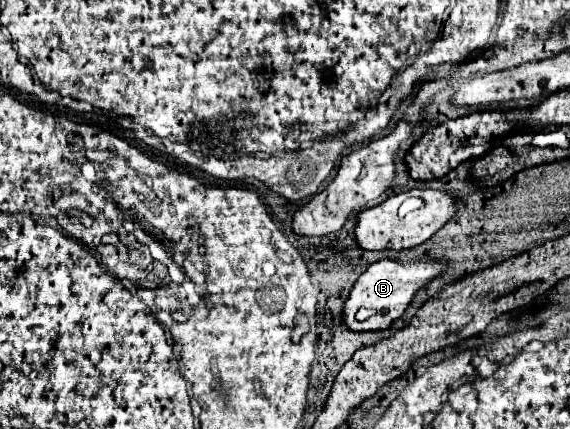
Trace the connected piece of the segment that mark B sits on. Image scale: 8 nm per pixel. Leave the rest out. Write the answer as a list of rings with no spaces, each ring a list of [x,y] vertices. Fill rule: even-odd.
[[[383,259],[383,261],[377,261],[373,265],[369,265],[369,269],[365,273],[359,275],[359,279],[355,281],[345,305],[343,305],[343,325],[349,329],[349,331],[355,331],[355,333],[363,333],[363,331],[383,331],[387,329],[395,319],[399,319],[405,309],[409,307],[411,299],[423,291],[427,287],[427,283],[439,275],[441,271],[447,269],[447,263],[441,263],[441,261],[421,261],[421,263],[397,263],[397,261],[389,261],[389,259]],[[359,309],[375,309],[377,313],[373,317],[369,317],[367,321],[357,321],[357,311]]]

